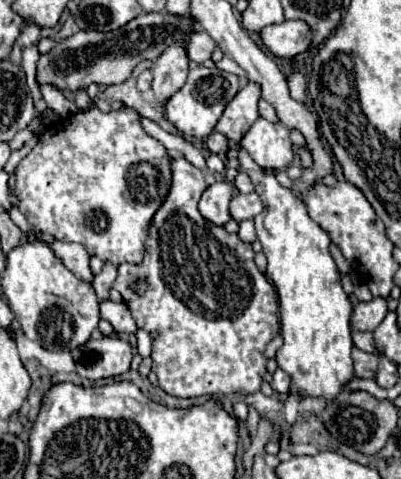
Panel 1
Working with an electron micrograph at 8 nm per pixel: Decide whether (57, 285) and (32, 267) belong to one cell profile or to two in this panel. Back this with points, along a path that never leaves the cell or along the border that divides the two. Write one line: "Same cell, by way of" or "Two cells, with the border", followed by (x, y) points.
Same cell, by way of (47, 275)

